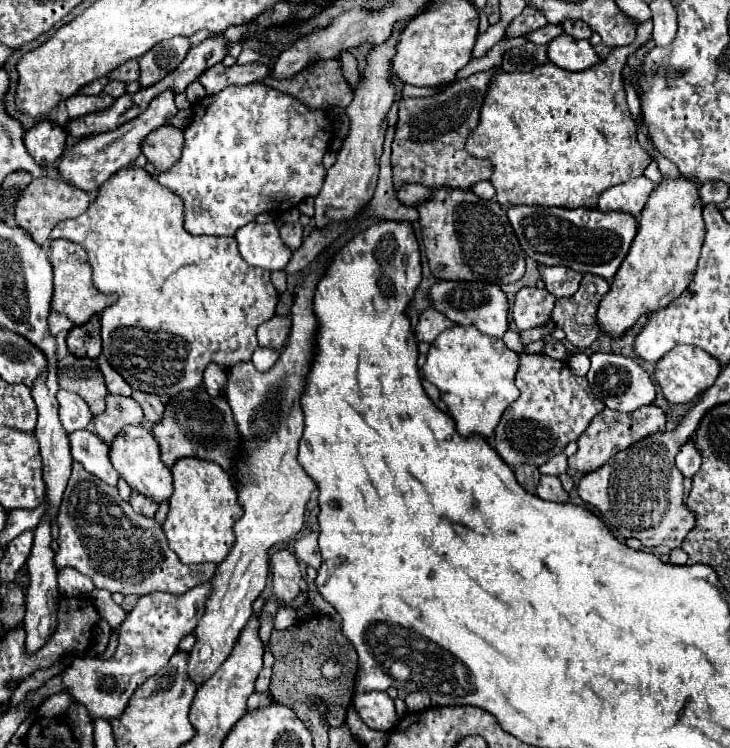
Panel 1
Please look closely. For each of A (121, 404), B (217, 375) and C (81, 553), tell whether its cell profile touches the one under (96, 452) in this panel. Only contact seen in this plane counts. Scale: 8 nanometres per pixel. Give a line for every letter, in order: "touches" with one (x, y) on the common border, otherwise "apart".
A: touches (100, 438)
B: apart
C: touches (93, 474)

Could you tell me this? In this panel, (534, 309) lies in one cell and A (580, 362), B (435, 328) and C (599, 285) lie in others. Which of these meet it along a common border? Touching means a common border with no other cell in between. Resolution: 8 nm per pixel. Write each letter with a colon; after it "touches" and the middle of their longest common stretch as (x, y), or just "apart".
A: apart
B: apart
C: touches (552, 309)

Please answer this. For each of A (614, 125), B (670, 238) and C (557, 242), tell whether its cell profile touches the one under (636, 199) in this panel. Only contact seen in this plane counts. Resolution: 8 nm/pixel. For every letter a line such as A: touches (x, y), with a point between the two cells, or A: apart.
A: touches (615, 185)
B: touches (646, 201)
C: touches (617, 210)

